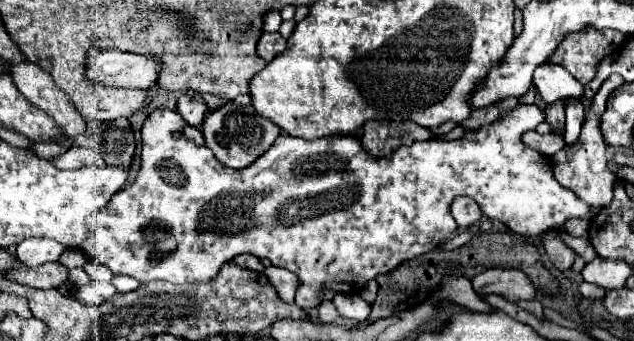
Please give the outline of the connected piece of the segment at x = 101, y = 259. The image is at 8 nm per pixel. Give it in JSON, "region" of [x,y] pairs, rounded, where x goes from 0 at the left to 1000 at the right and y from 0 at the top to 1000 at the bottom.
{"region":[[[815,308],[790,355],[784,355],[771,372],[759,372],[746,390],[737,390],[727,408],[667,413],[667,419],[651,419],[645,431],[636,425],[626,443],[620,443],[620,455],[610,455],[607,466],[588,466],[585,455],[576,455],[576,431],[569,431],[569,413],[563,402],[554,402],[554,396],[525,396],[525,408],[494,408],[494,413],[468,408],[459,396],[440,396],[421,449],[415,449],[402,478],[396,478],[393,490],[377,501],[377,496],[361,496],[361,490],[349,484],[339,466],[336,443],[330,443],[326,431],[311,431],[308,419],[292,408],[289,402],[292,355],[285,349],[285,337],[279,326],[248,320],[229,349],[226,378],[222,378],[226,455],[222,455],[222,501],[219,501],[216,525],[200,554],[191,554],[188,566],[181,566],[175,578],[175,589],[156,625],[150,625],[144,636],[144,648],[137,654],[137,707],[128,713],[128,724],[106,724],[106,718],[90,713],[87,701],[77,701],[77,695],[46,695],[27,718],[27,748],[30,748],[33,771],[43,771],[46,783],[58,783],[58,777],[68,777],[77,765],[93,765],[99,736],[125,730],[144,757],[140,762],[172,783],[181,806],[203,806],[203,812],[216,818],[219,830],[235,830],[235,824],[254,818],[254,824],[270,824],[270,830],[285,836],[285,830],[323,830],[345,801],[352,771],[368,765],[368,754],[374,754],[380,742],[393,742],[393,748],[402,748],[409,760],[421,754],[421,760],[427,760],[427,771],[434,783],[450,783],[450,789],[462,795],[472,812],[472,848],[465,865],[465,889],[475,906],[487,912],[487,906],[497,906],[506,894],[506,883],[509,883],[506,848],[516,842],[516,848],[525,848],[532,859],[565,859],[563,850],[576,842],[576,830],[582,818],[591,818],[598,801],[614,801],[629,771],[651,760],[661,742],[674,742],[683,724],[689,724],[702,695],[708,695],[721,672],[721,654],[708,625],[708,601],[721,572],[737,572],[737,578],[749,584],[765,636],[787,642],[790,654],[797,654],[809,683],[817,689],[844,695],[863,672],[882,672],[894,642],[920,642],[920,633],[927,633],[927,645],[932,645],[931,607],[921,589],[913,589],[907,578],[907,566],[897,566],[897,554],[891,554],[879,537],[879,525],[872,519],[872,501],[869,501],[869,472],[860,455],[853,455],[853,449],[847,449],[822,419],[822,396],[834,378],[844,378],[856,355],[860,355],[860,337],[850,326],[847,308]]]}

